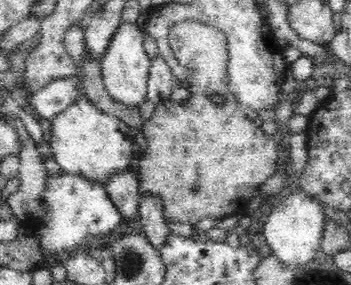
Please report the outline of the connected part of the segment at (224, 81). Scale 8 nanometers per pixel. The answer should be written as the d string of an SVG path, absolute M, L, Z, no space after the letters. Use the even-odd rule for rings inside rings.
M184 19L172 25L167 41L170 52L189 74L183 82L184 88L188 90L188 99L168 99L156 104L155 112L145 121L143 133L147 145L143 149L144 157L137 161L140 172L139 187L143 191L157 193L163 199L164 216L178 222L193 225L206 217L224 219L225 216L240 214L258 186L278 171L278 145L273 136L267 135L260 128L259 120L252 120L244 113L244 105L232 94L228 74L228 35L199 19ZM210 93L223 94L226 103L214 104Z

